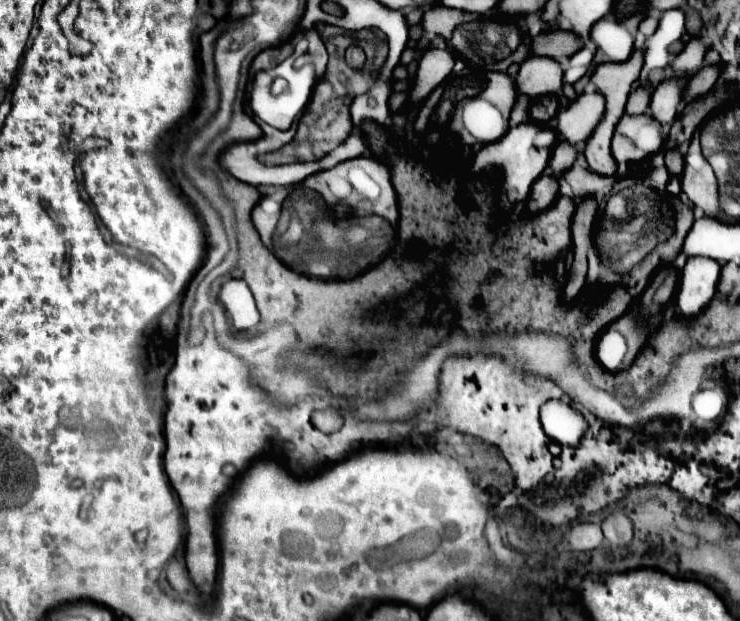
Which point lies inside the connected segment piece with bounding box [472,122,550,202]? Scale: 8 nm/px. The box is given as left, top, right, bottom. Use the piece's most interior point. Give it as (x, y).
(522, 163)

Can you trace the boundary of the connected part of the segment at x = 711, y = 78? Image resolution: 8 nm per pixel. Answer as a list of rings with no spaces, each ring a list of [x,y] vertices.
[[[718,62],[718,64],[708,64],[704,68],[700,68],[688,82],[686,86],[686,94],[690,98],[698,98],[698,96],[704,96],[706,92],[710,92],[714,88],[714,84],[720,80],[720,72],[722,72],[722,66],[724,62]]]

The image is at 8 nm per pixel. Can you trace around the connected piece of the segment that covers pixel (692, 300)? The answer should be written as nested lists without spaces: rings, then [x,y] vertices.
[[[702,256],[688,258],[682,270],[682,282],[678,292],[678,308],[686,318],[696,316],[712,300],[718,278],[720,278],[718,262]]]

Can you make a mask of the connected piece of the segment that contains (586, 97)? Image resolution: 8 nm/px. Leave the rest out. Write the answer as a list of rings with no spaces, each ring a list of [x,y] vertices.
[[[600,92],[580,94],[566,112],[558,114],[558,138],[568,140],[574,148],[584,148],[594,128],[602,122],[606,110],[606,100]]]

